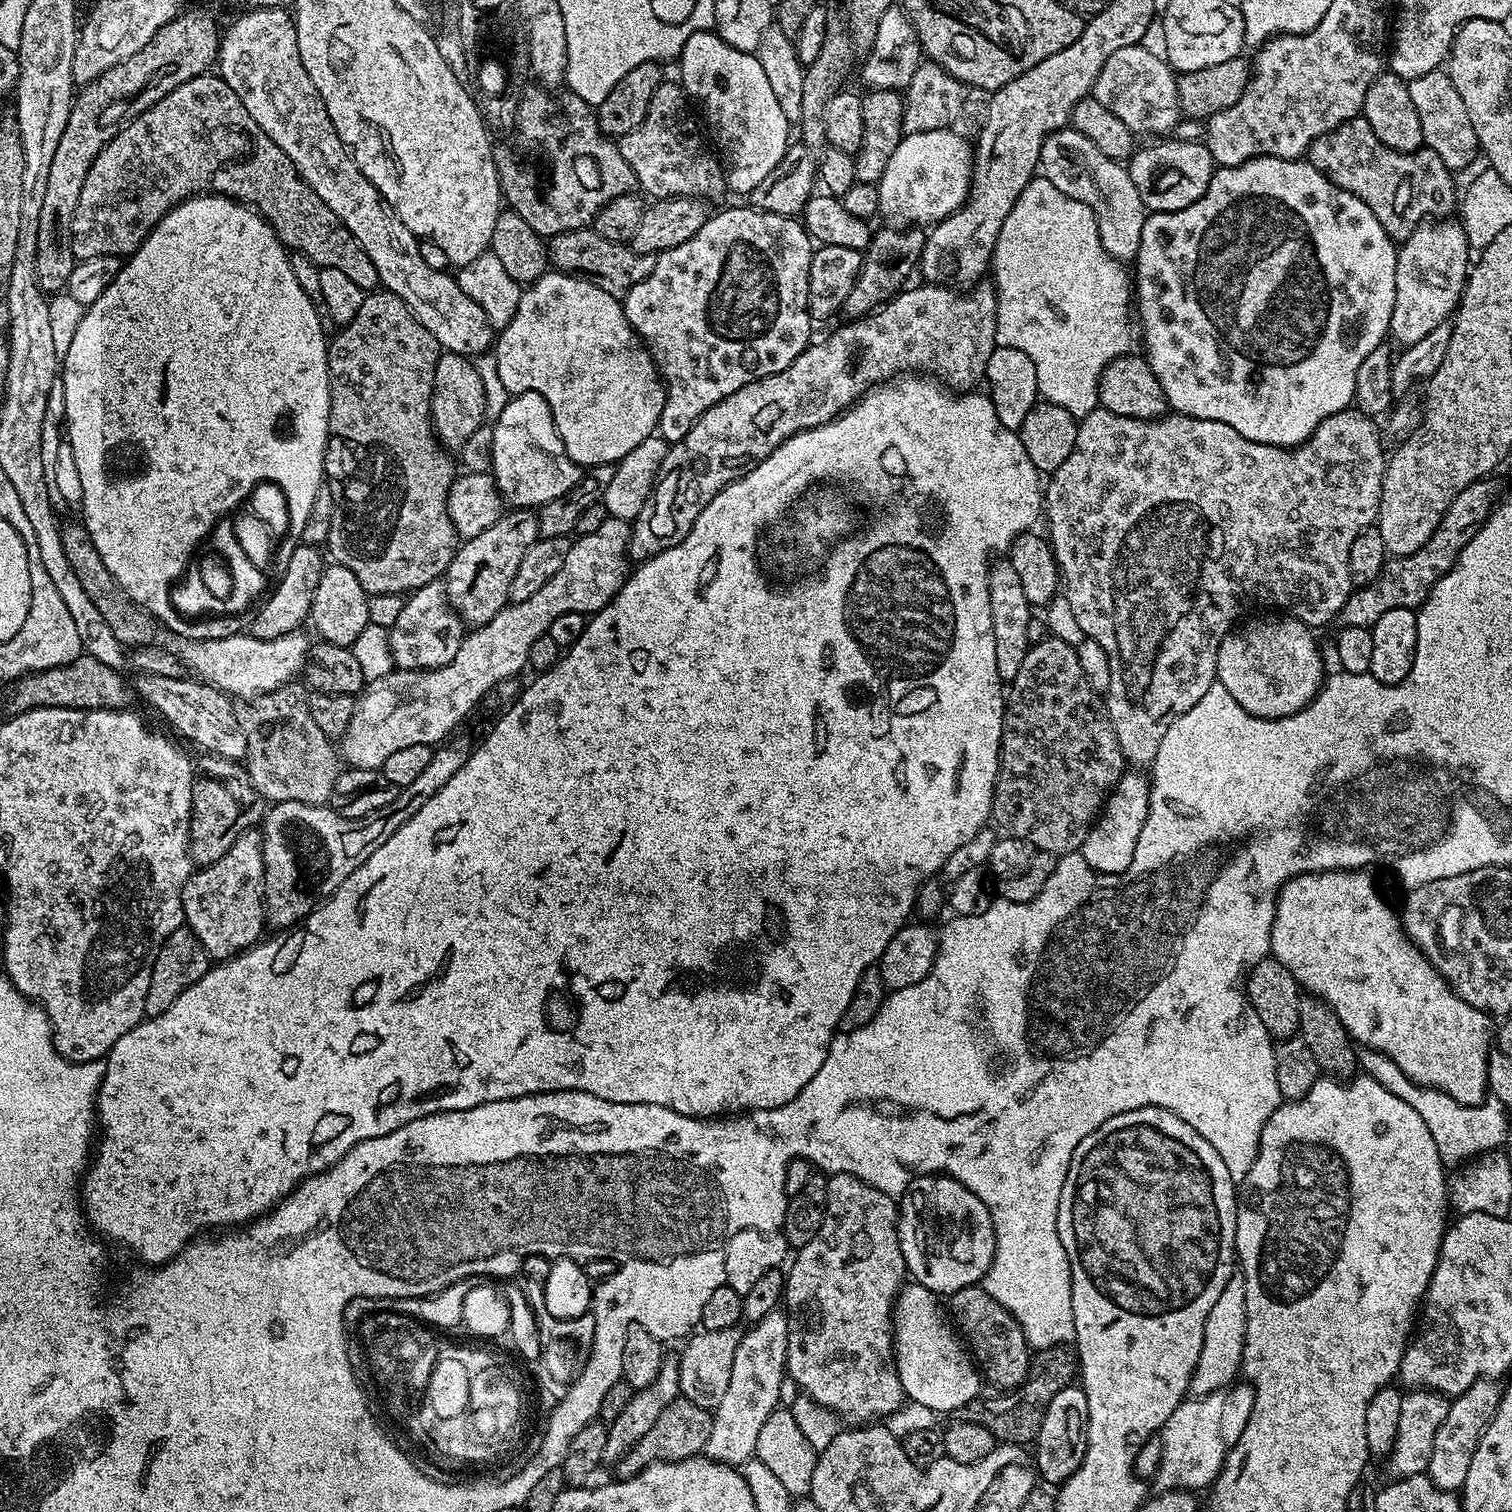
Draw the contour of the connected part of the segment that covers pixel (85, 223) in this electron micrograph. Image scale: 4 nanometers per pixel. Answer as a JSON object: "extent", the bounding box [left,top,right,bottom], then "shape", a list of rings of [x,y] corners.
{"extent":[71,74,381,290],"shape":[[[205,74],[170,90],[170,94],[157,104],[151,104],[142,116],[136,116],[132,123],[120,129],[98,158],[94,158],[72,219],[71,255],[77,261],[99,256],[127,258],[138,251],[141,242],[171,208],[201,194],[228,196],[251,206],[271,224],[285,248],[310,258],[320,269],[342,270],[342,274],[347,274],[365,290],[375,289],[381,283],[374,262],[367,257],[354,234],[303,180],[294,162],[254,122],[242,106],[242,99],[219,74]]]}

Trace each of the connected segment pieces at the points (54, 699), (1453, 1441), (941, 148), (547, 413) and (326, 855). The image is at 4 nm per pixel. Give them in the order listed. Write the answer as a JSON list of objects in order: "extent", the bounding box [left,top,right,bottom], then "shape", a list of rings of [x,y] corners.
[{"extent":[8,654,134,713],"shape":[[[82,654],[67,666],[58,666],[45,672],[25,674],[11,685],[12,693],[8,696],[8,704],[13,713],[28,712],[32,708],[99,708],[127,709],[134,700],[134,688],[120,677],[115,668],[98,662],[98,658]]]},{"extent":[1426,1378,1501,1492],"shape":[[[1481,1378],[1449,1403],[1448,1413],[1438,1426],[1434,1450],[1426,1469],[1427,1476],[1435,1482],[1437,1488],[1445,1492],[1463,1489],[1466,1474],[1470,1474],[1470,1458],[1474,1458],[1474,1450],[1482,1434],[1498,1410],[1501,1391],[1501,1385],[1495,1379]]]},{"extent":[877,128,974,231],"shape":[[[939,128],[938,130],[911,132],[903,135],[898,146],[890,156],[883,170],[882,178],[877,183],[879,190],[880,218],[883,225],[896,231],[905,231],[909,228],[931,226],[944,220],[967,203],[971,192],[972,169],[974,167],[974,150],[971,143],[954,132],[952,128]]]},{"extent":[491,392,582,509],"shape":[[[517,392],[509,399],[500,416],[491,425],[493,430],[493,454],[491,475],[496,478],[500,495],[513,509],[539,509],[540,505],[554,498],[562,498],[582,479],[581,465],[576,464],[566,454],[562,438],[554,426],[554,418],[546,398],[537,392]]]},{"extent":[262,742,469,930],"shape":[[[444,742],[433,751],[426,770],[409,784],[382,810],[351,820],[331,806],[303,804],[302,802],[276,802],[262,817],[262,847],[264,849],[264,919],[272,930],[283,930],[307,918],[316,905],[332,896],[394,830],[398,830],[462,766],[467,762],[469,749],[455,748]]]}]

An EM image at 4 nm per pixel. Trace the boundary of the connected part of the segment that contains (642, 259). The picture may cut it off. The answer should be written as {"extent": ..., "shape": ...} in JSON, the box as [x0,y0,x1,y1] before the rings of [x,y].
{"extent":[550,227,656,298],"shape":[[[591,227],[562,232],[558,236],[551,237],[550,260],[559,271],[588,280],[617,298],[623,297],[624,293],[631,290],[634,285],[646,279],[650,270],[654,270],[656,265],[656,256],[643,256],[628,244],[610,242]]]}

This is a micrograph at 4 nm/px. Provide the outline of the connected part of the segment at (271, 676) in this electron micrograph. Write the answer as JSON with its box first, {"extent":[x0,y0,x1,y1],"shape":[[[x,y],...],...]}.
{"extent":[174,630,310,698],"shape":[[[297,630],[273,640],[259,640],[251,634],[227,636],[221,640],[181,639],[174,651],[195,679],[229,697],[247,698],[293,683],[303,673],[310,659],[310,643],[302,633]]]}

